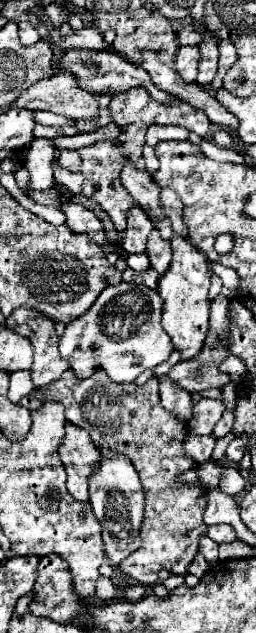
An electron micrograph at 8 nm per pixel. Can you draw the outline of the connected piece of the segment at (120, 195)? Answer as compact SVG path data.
M131 88L127 92L119 92L111 96L109 102L109 112L113 118L113 124L117 124L121 128L121 136L113 138L113 140L99 140L93 142L87 148L79 150L81 156L81 168L71 172L67 168L61 168L57 164L59 160L59 152L55 152L55 160L53 160L53 184L63 188L65 192L71 192L67 196L85 196L85 198L93 198L95 202L101 204L101 208L109 214L109 218L115 224L115 230L119 234L123 234L125 230L125 222L127 222L127 212L137 206L137 202L129 196L129 192L125 192L125 186L121 184L121 170L123 170L123 162L131 160L133 166L137 170L145 170L145 160L143 160L143 144L145 144L145 132L147 126L153 124L179 124L191 132L195 132L197 136L205 138L207 130L211 128L209 118L205 116L205 112L193 108L191 104L179 100L177 104L161 104L157 100L153 100L149 96L149 92L145 92L145 88Z

